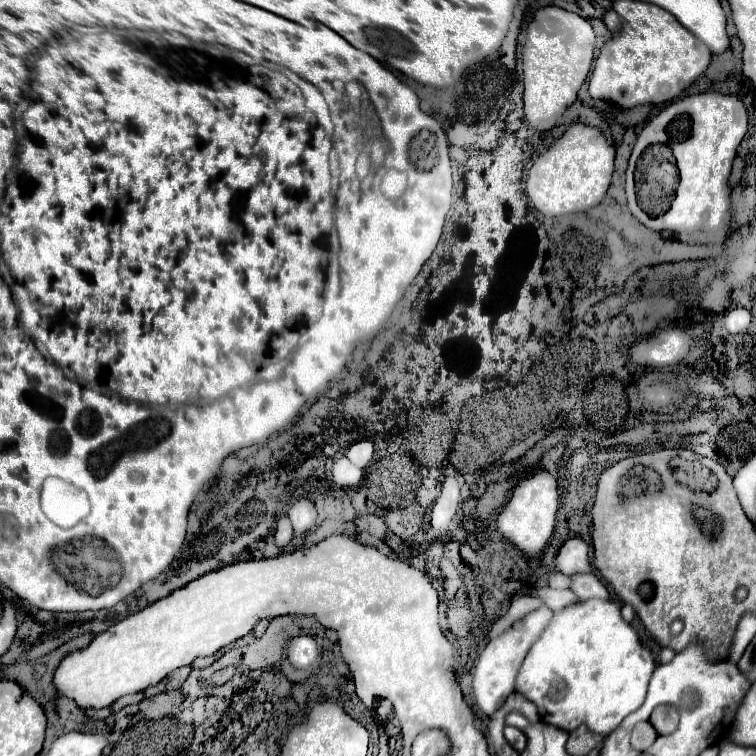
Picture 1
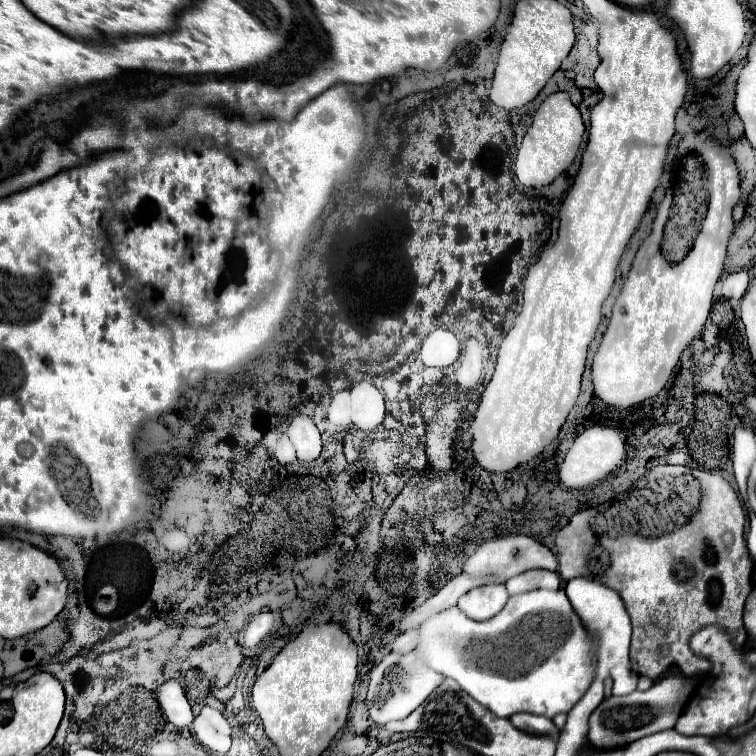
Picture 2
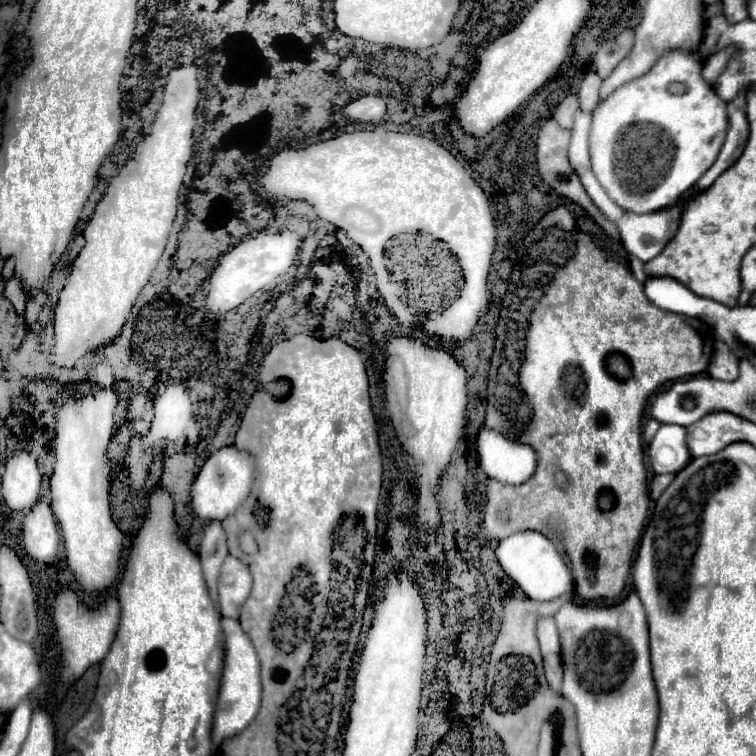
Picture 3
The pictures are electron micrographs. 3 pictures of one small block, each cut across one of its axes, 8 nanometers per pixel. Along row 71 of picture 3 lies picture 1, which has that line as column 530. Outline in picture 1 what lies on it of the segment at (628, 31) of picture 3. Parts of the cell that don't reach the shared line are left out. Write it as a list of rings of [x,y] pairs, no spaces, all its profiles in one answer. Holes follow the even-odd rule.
[[[520,596],[520,598],[514,598],[508,612],[490,628],[488,632],[488,638],[496,638],[500,634],[504,634],[506,630],[510,630],[518,620],[522,620],[526,614],[538,610],[540,606],[544,606],[544,602],[536,596]]]

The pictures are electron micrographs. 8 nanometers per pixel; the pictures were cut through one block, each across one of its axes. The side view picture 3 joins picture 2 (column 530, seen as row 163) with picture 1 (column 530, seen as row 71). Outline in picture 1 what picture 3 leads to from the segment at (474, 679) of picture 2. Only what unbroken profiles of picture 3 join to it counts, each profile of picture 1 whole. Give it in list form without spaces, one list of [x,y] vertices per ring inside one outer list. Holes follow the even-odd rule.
[[[586,600],[554,614],[552,622],[534,642],[520,668],[518,692],[536,704],[540,718],[546,724],[554,724],[556,728],[562,728],[566,732],[574,732],[584,724],[592,734],[608,736],[628,714],[636,712],[642,706],[654,668],[656,664],[650,650],[640,644],[634,628],[622,620],[620,602]]]

